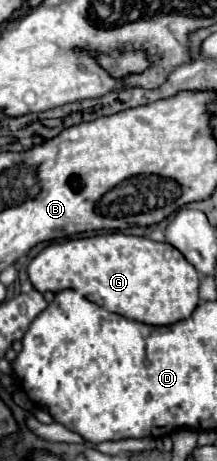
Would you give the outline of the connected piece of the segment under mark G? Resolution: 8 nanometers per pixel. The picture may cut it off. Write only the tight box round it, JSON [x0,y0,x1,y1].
[27,232,199,325]

